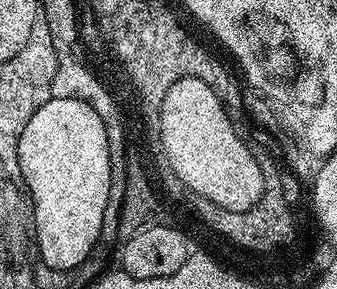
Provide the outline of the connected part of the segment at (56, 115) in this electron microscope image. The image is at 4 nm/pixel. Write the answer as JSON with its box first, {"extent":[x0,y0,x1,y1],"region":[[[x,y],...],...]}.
{"extent":[23,96,110,271],"region":[[[53,96],[32,115],[31,125],[27,125],[27,133],[23,133],[23,173],[27,173],[27,181],[31,181],[31,189],[35,189],[35,205],[40,212],[37,221],[47,229],[57,221],[59,223],[59,230],[49,229],[46,232],[44,228],[39,229],[39,241],[42,241],[43,253],[47,253],[47,261],[51,261],[51,265],[67,265],[75,271],[90,255],[95,240],[102,234],[105,205],[109,200],[110,171],[105,123],[93,107],[78,99]]]}

